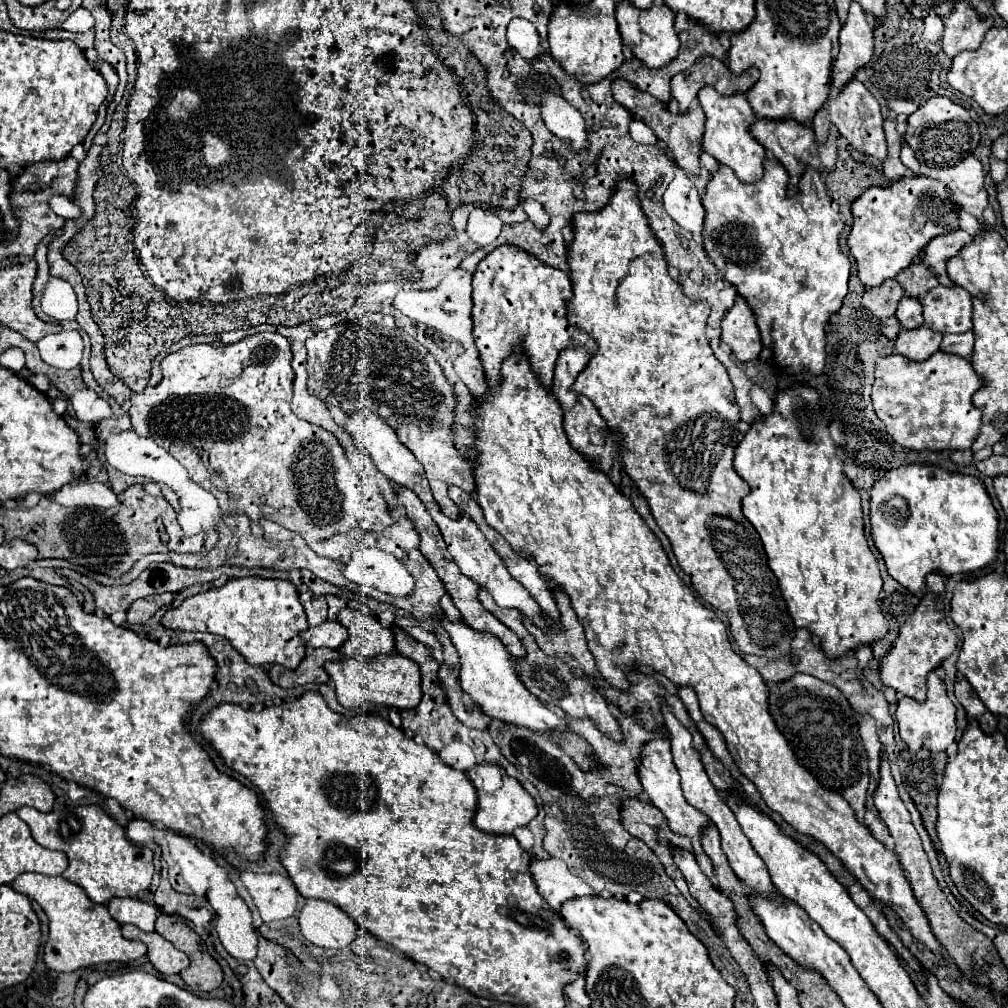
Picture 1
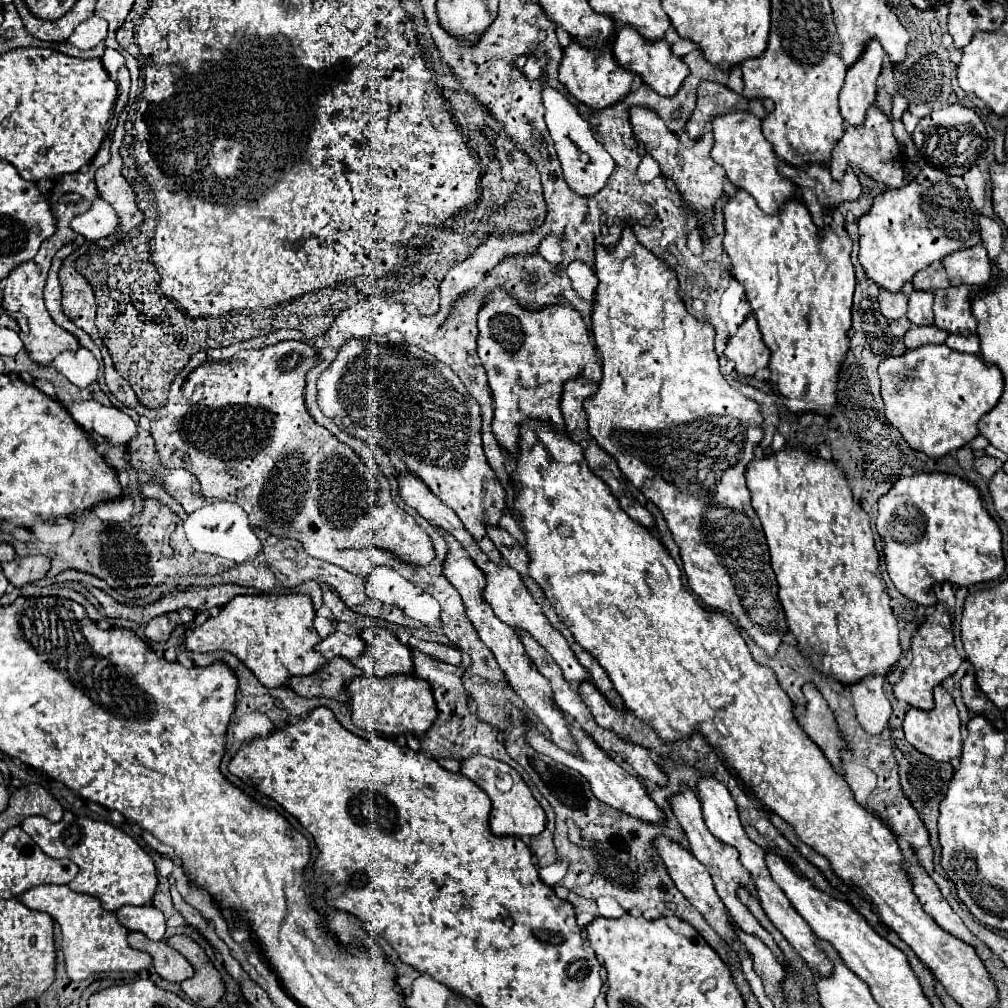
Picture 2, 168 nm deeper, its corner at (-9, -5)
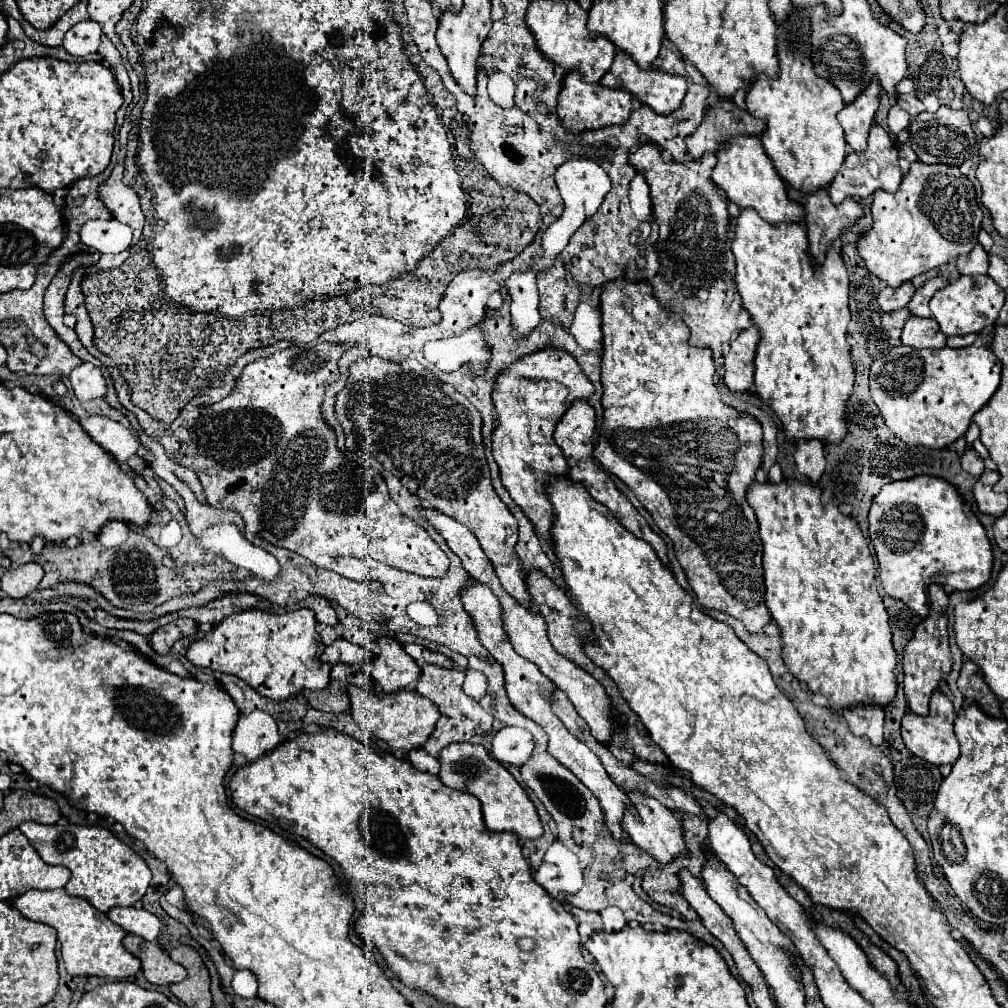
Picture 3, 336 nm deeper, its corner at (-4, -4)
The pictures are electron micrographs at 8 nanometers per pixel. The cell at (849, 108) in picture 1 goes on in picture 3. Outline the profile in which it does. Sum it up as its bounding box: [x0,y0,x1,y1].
[828,125,902,205]

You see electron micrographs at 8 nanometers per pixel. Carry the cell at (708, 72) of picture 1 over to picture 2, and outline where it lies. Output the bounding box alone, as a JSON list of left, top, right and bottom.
[687,80,773,140]

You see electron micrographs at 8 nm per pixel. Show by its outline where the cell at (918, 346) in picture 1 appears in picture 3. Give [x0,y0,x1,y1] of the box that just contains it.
[900,317,946,349]

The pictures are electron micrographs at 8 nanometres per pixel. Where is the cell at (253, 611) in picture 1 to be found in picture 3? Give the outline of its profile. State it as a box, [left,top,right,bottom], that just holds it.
[186,609,332,701]

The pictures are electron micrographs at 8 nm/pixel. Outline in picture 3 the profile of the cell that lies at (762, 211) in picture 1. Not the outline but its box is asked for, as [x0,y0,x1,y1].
[732,209,854,443]

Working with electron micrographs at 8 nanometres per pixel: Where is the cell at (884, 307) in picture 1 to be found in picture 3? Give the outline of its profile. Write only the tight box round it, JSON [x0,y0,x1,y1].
[878,283,916,313]

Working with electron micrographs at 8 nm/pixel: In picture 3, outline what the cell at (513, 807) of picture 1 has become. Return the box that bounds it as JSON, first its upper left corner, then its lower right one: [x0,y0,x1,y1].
[440,743,542,839]

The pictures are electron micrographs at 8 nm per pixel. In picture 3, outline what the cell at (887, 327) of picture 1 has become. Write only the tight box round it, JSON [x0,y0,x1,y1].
[882,307,912,329]

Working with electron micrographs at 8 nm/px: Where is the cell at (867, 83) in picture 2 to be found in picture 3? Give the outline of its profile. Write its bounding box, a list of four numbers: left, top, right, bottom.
[838,79,880,151]

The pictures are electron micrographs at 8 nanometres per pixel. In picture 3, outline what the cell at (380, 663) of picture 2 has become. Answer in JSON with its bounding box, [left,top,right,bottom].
[368,637,422,693]

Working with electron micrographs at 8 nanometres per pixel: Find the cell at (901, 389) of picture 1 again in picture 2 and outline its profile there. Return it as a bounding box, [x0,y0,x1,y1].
[879,344,1003,458]

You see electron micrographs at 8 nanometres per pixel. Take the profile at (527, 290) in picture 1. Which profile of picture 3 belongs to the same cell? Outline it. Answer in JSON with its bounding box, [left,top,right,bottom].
[492,349,594,545]

